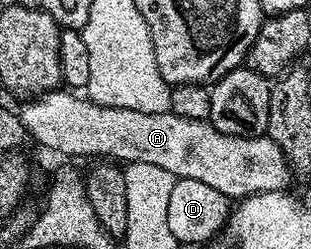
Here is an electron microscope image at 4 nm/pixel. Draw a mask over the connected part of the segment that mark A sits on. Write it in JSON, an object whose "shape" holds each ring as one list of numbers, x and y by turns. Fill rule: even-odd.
{"shape":[[70,90,45,92,25,102,20,117,29,139,59,152,62,158,98,156,94,158,151,163,179,180,196,178,196,182,204,182,204,186,212,186,212,190,220,190,220,194,231,198,281,192,292,177,284,154,267,135,229,136,205,120,180,118,172,111,141,113,126,108,105,108]]}

